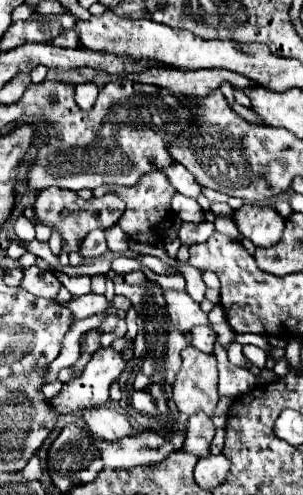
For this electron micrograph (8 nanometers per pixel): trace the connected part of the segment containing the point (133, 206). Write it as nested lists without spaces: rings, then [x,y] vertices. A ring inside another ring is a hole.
[[[155,170],[151,174],[145,174],[139,180],[139,184],[135,184],[135,186],[104,184],[94,189],[94,196],[100,197],[107,194],[107,187],[121,198],[121,200],[125,200],[125,204],[127,204],[123,216],[117,221],[117,225],[127,236],[135,236],[135,234],[143,234],[143,232],[155,232],[155,230],[159,230],[171,218],[171,198],[173,198],[173,194],[177,190],[169,182],[167,174],[163,174],[161,170]]]

